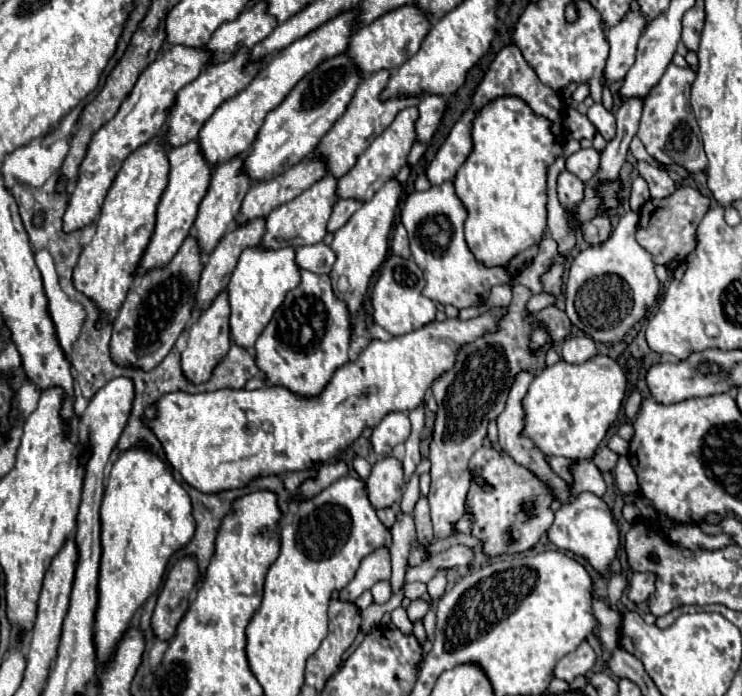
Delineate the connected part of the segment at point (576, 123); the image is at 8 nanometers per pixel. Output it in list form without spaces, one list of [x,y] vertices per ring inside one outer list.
[[[569,109],[567,111],[567,117],[563,121],[563,127],[575,137],[575,139],[593,139],[593,135],[597,133],[595,131],[595,125],[579,111],[575,109]]]

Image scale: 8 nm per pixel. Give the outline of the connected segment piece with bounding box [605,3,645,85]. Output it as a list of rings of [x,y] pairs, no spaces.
[[[633,3],[633,9],[625,15],[625,19],[607,31],[607,43],[611,47],[607,65],[605,65],[605,83],[611,85],[615,81],[621,81],[627,71],[631,69],[635,61],[637,41],[641,37],[641,31],[645,27],[645,19],[639,15],[637,3]]]

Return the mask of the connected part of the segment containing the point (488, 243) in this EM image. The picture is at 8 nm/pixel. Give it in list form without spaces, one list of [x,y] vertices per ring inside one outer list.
[[[499,97],[483,105],[471,123],[473,149],[453,179],[457,197],[469,211],[465,221],[465,239],[475,257],[487,267],[505,265],[517,253],[539,243],[547,229],[547,169],[563,155],[563,143],[551,131],[551,121],[535,115],[519,97]]]

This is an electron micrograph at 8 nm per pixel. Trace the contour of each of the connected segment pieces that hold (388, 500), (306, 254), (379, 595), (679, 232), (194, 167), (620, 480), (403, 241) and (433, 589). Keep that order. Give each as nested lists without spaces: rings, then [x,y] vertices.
[[[387,455],[377,461],[371,469],[367,479],[367,493],[369,501],[375,509],[393,507],[401,499],[401,485],[403,485],[403,465],[399,459]]]
[[[325,243],[297,247],[295,255],[297,255],[295,263],[299,265],[299,269],[305,269],[311,273],[329,273],[335,263],[335,255],[331,247],[327,247]]]
[[[379,581],[371,587],[371,593],[373,593],[373,601],[375,603],[385,603],[389,601],[391,597],[391,587],[389,587],[389,581]]]
[[[679,185],[673,195],[661,201],[647,201],[641,207],[639,213],[639,227],[637,227],[637,243],[653,255],[653,261],[659,265],[665,265],[669,275],[673,277],[673,271],[669,269],[669,263],[673,259],[685,259],[695,249],[695,231],[701,223],[703,215],[709,211],[711,199],[701,195],[691,185]]]
[[[191,141],[191,143],[185,143],[177,149],[171,149],[171,153],[167,157],[169,157],[169,163],[171,163],[169,185],[163,191],[161,201],[157,205],[155,229],[153,229],[149,245],[143,253],[143,259],[139,261],[139,267],[135,269],[135,275],[145,275],[147,271],[151,271],[155,267],[165,267],[173,259],[173,255],[179,251],[185,237],[189,235],[191,225],[193,225],[195,215],[197,215],[197,209],[199,209],[199,203],[201,203],[201,199],[203,199],[203,195],[207,193],[207,187],[209,187],[211,167],[201,157],[197,141]]]
[[[619,457],[617,467],[615,467],[615,481],[617,481],[617,487],[619,487],[619,491],[621,491],[623,495],[627,495],[627,493],[639,495],[637,475],[635,475],[635,471],[631,469],[631,465],[627,463],[627,457]]]
[[[397,225],[393,231],[393,241],[391,241],[391,251],[399,257],[411,257],[411,249],[409,249],[409,239],[407,239],[407,231],[403,225]]]
[[[439,569],[435,577],[429,581],[429,597],[437,601],[445,593],[445,587],[447,587],[447,569]]]

